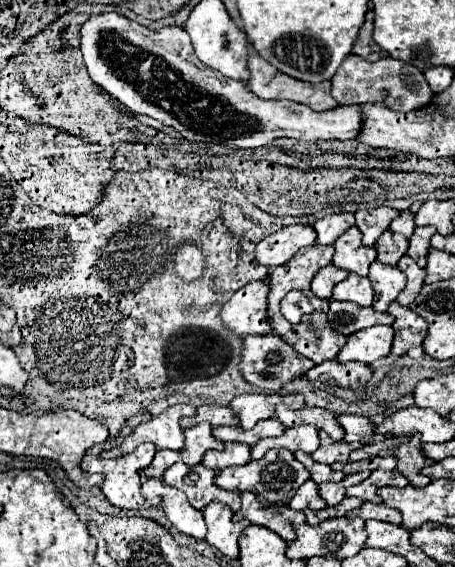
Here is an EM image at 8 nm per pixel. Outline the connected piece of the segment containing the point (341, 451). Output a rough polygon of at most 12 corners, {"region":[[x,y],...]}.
{"region":[[319,432],[319,448],[311,454],[315,462],[333,464],[347,462],[359,442],[331,440]]}

